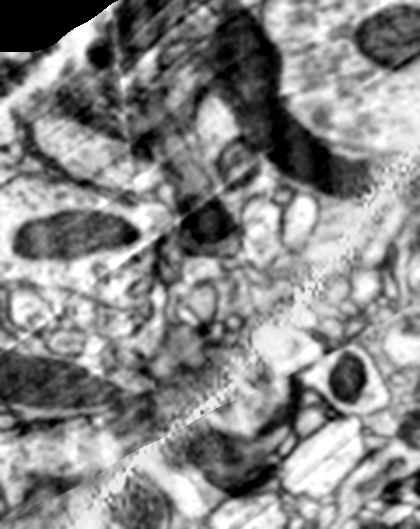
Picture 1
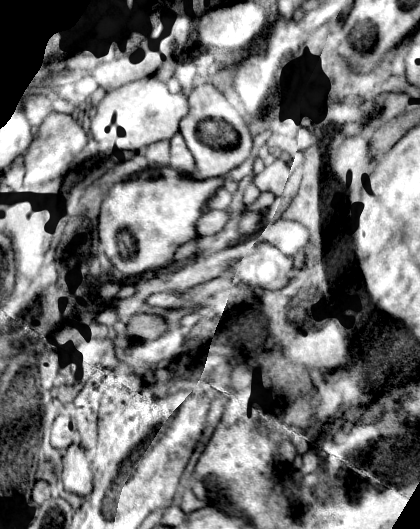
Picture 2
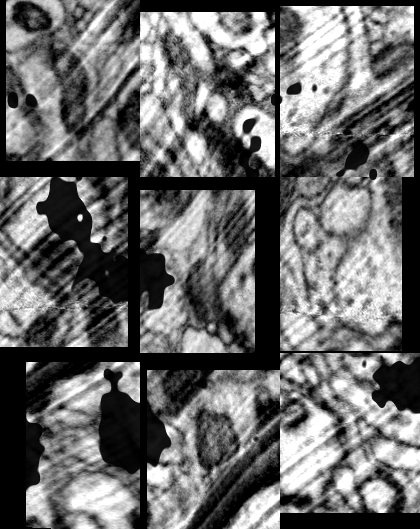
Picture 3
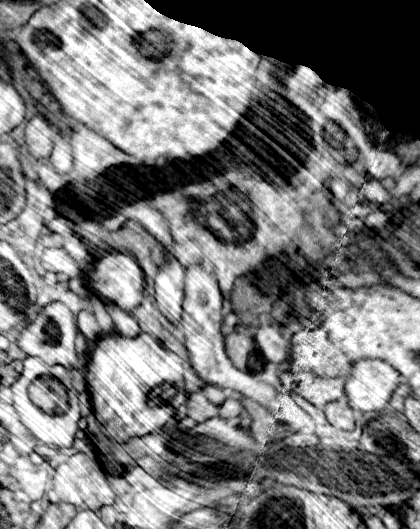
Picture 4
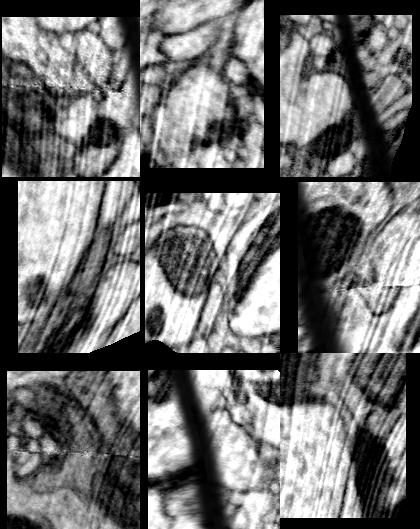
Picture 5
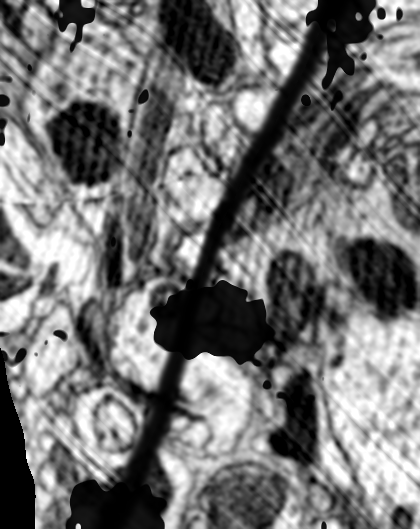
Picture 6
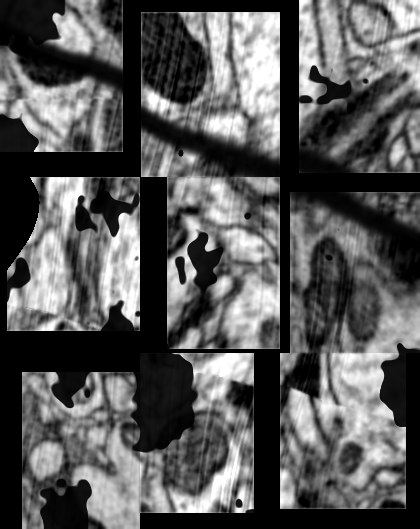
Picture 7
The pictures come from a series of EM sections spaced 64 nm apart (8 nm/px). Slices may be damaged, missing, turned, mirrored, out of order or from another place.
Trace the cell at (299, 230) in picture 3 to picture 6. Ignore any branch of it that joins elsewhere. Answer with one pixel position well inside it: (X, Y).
(213, 120)

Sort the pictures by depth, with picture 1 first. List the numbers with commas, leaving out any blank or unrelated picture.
1, 2, 3, 4, 5, 6, 7

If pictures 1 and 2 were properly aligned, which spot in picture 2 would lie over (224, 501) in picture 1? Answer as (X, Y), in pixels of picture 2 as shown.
(51, 182)

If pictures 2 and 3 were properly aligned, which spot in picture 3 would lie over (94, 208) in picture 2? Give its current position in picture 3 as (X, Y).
(225, 276)

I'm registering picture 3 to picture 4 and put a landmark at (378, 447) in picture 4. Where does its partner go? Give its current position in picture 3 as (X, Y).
(298, 181)

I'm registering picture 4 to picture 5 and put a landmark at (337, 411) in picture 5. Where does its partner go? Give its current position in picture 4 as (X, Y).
(200, 167)

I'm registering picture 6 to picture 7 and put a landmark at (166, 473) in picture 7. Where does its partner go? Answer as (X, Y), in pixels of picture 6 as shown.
(213, 515)

